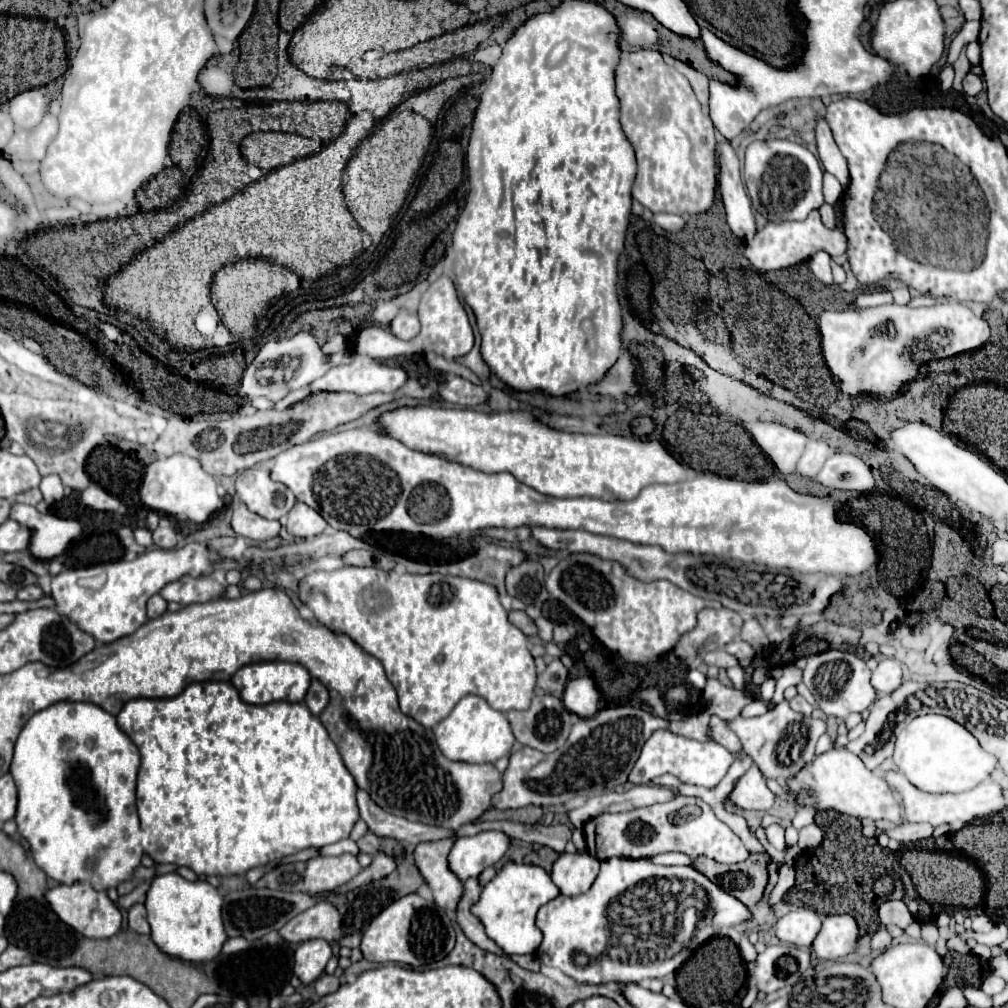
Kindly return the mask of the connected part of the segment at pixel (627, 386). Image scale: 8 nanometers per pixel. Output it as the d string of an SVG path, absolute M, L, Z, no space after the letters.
M625 351L621 359L607 371L605 379L593 385L587 385L587 391L597 395L611 395L611 397L623 397L623 395L635 395L639 389L633 385L633 363L629 365L631 355Z

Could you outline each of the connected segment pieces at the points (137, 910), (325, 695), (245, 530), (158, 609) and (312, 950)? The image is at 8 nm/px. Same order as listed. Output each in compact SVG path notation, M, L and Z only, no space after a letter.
M133 905L129 909L129 929L135 931L135 933L141 933L141 935L149 935L151 933L151 927L147 923L145 905Z
M317 679L311 681L311 687L307 691L307 697L305 697L305 705L309 707L309 711L313 715L321 715L321 711L327 707L329 703L329 691L327 687L323 687L323 683L319 683Z
M239 501L233 507L231 527L237 535L243 535L247 539L268 541L279 533L281 525L279 525L279 521L269 521L269 519L263 519L261 515L255 515L247 507L243 507L243 503Z
M153 595L147 603L147 617L155 619L167 611L167 601L161 595Z
M325 939L303 941L295 951L293 971L303 985L313 983L325 971L325 965L331 959L331 955L333 955L331 945Z

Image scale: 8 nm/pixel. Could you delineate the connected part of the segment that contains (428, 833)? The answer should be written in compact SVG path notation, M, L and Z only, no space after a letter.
M357 789L357 807L359 807L361 819L379 837L393 837L401 843L417 845L421 841L437 841L437 839L443 839L443 837L451 835L451 831L447 831L443 827L411 823L403 817L397 817L397 815L391 815L391 813L383 811L363 789Z

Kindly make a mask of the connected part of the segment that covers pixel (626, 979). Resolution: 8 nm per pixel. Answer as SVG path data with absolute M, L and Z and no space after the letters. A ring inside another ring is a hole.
M615 857L615 859L601 861L601 871L587 893L573 897L573 899L559 895L539 909L537 927L543 933L543 943L537 949L537 957L543 965L561 969L565 975L573 977L577 983L591 983L591 985L631 983L631 981L639 983L647 977L663 977L663 975L675 971L681 965L681 961L687 959L691 955L691 951L695 947L699 947L703 941L707 941L713 935L719 935L723 929L727 929L731 925L743 923L745 919L749 919L749 909L743 903L739 903L735 897L727 895L723 889L719 889L715 883L711 883L705 875L697 873L691 867L663 867L663 865L653 865L645 859ZM671 879L691 879L697 885L701 885L707 893L707 907L703 911L701 921L697 923L695 935L679 953L669 951L669 941L661 933L651 929L651 897L657 897L659 885L663 881L671 881Z

